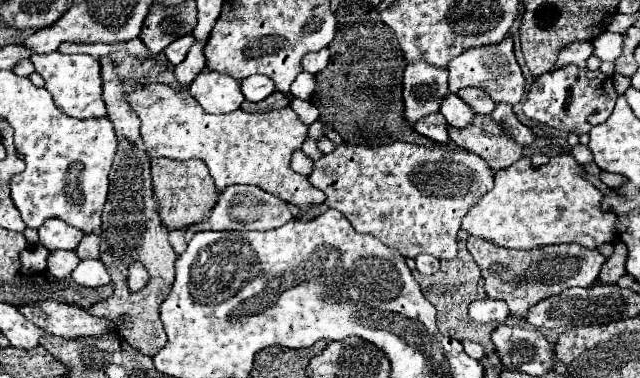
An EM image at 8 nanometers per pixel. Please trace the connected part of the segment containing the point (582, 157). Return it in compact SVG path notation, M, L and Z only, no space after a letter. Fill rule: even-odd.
M577 143L575 147L571 147L571 151L569 151L581 165L583 163L593 163L593 159L591 159L591 151L589 151L589 147L585 147L585 145L581 145L581 143Z

